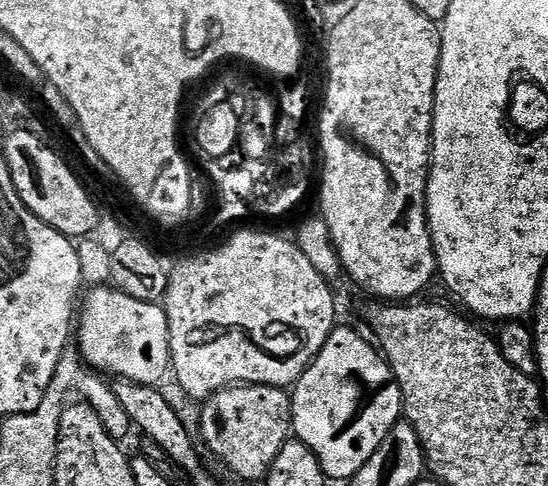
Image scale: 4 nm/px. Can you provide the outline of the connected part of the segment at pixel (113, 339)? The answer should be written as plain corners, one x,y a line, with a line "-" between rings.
97,286
90,292
93,293
81,308
81,325
77,328
81,352
90,364
88,367
102,373
114,372
125,382
156,385
171,364
169,328
165,324
164,311
156,303
137,301
128,292
113,286

